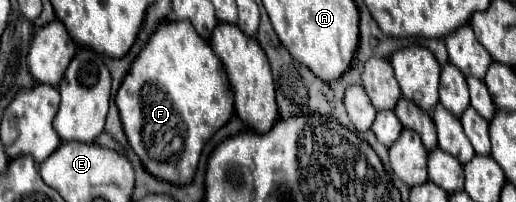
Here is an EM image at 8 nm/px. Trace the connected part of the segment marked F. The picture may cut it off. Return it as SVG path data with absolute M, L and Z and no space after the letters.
M172 20L170 24L158 24L158 28L154 28L116 94L116 106L120 110L128 142L142 160L144 168L160 180L188 184L198 168L202 146L232 116L234 96L226 88L226 76L224 70L220 70L220 58L212 52L210 44L202 40L198 32L194 32L194 26L186 24L186 20Z

